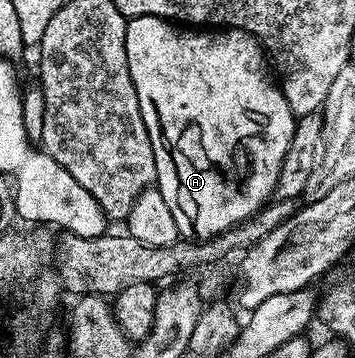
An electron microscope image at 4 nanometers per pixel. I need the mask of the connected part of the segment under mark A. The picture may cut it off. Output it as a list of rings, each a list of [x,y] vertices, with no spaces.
[[[133,16],[126,24],[126,58],[129,59],[130,76],[137,90],[142,122],[146,122],[146,130],[150,134],[150,142],[154,150],[155,187],[160,189],[162,198],[166,198],[166,206],[170,206],[170,214],[174,214],[174,222],[178,222],[181,237],[191,238],[197,242],[209,240],[226,230],[248,223],[276,195],[278,174],[282,170],[286,150],[294,138],[297,122],[297,117],[292,114],[283,96],[281,85],[275,79],[268,80],[270,60],[263,44],[241,28],[189,30],[187,27],[177,26],[173,21],[165,20],[162,16]]]

